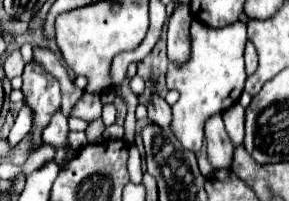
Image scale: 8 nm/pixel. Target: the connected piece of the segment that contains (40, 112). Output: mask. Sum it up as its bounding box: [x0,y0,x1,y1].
[22,63,60,151]

